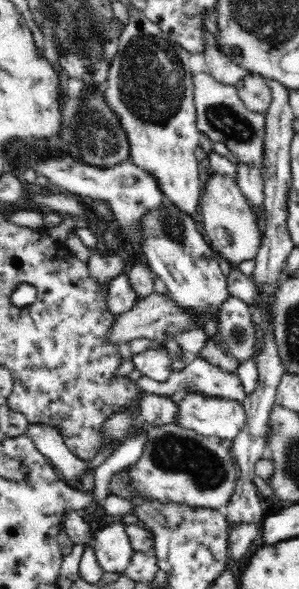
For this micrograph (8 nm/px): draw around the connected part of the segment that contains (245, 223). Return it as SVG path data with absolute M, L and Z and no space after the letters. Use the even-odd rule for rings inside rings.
M215 172L207 179L200 199L199 215L203 221L208 244L222 260L231 264L254 259L261 247L263 230L257 214L247 203L238 183L226 175Z

